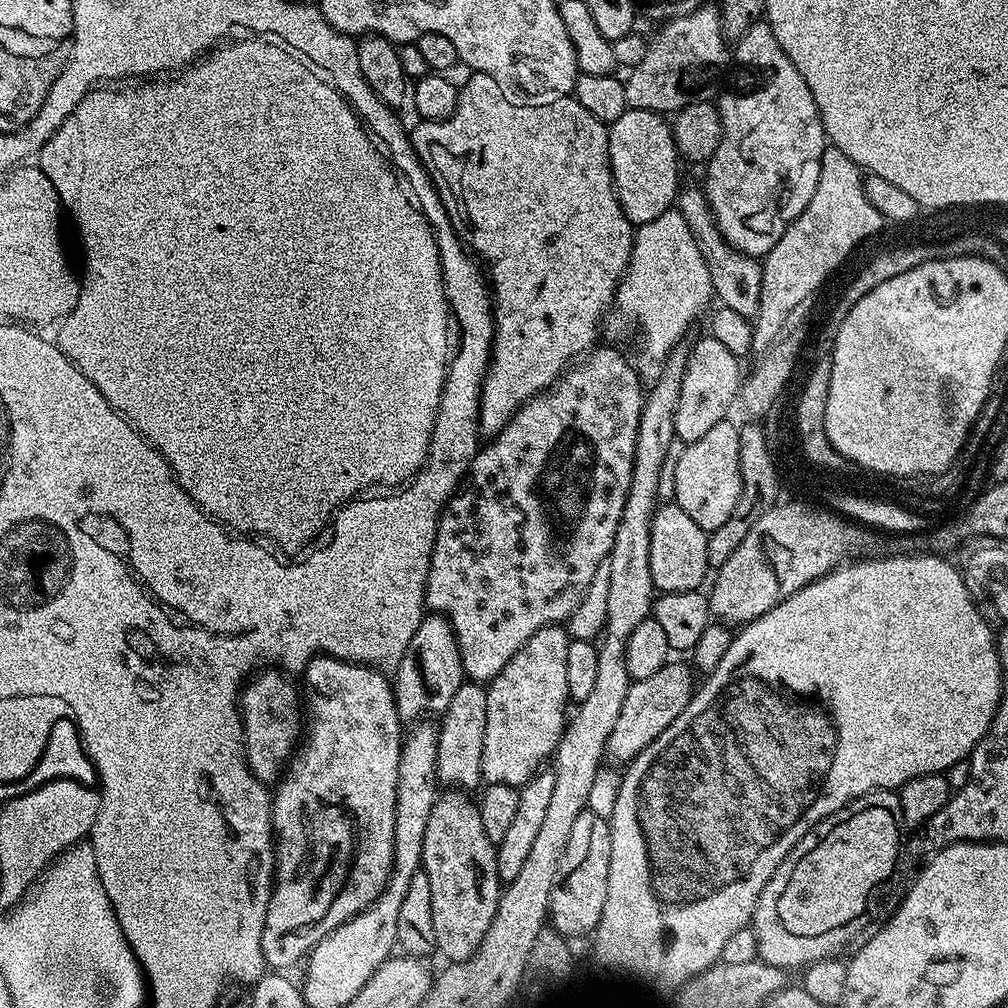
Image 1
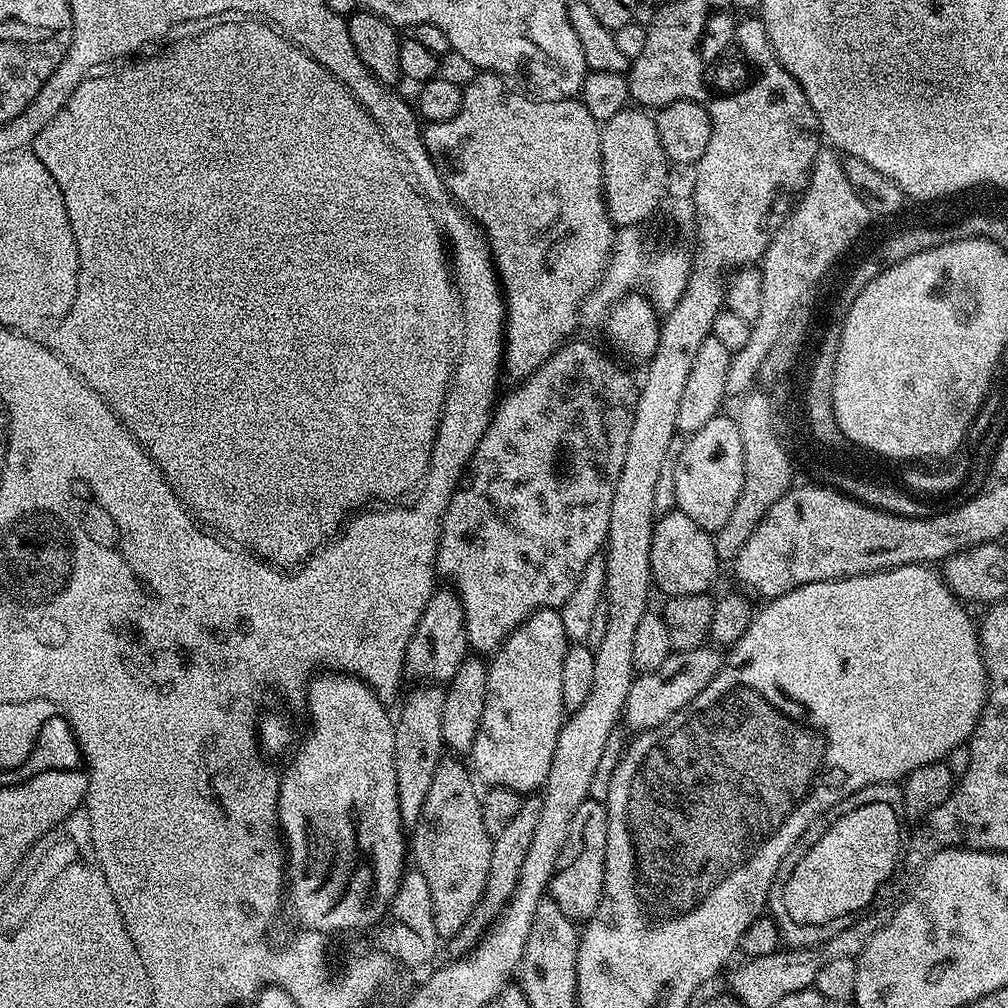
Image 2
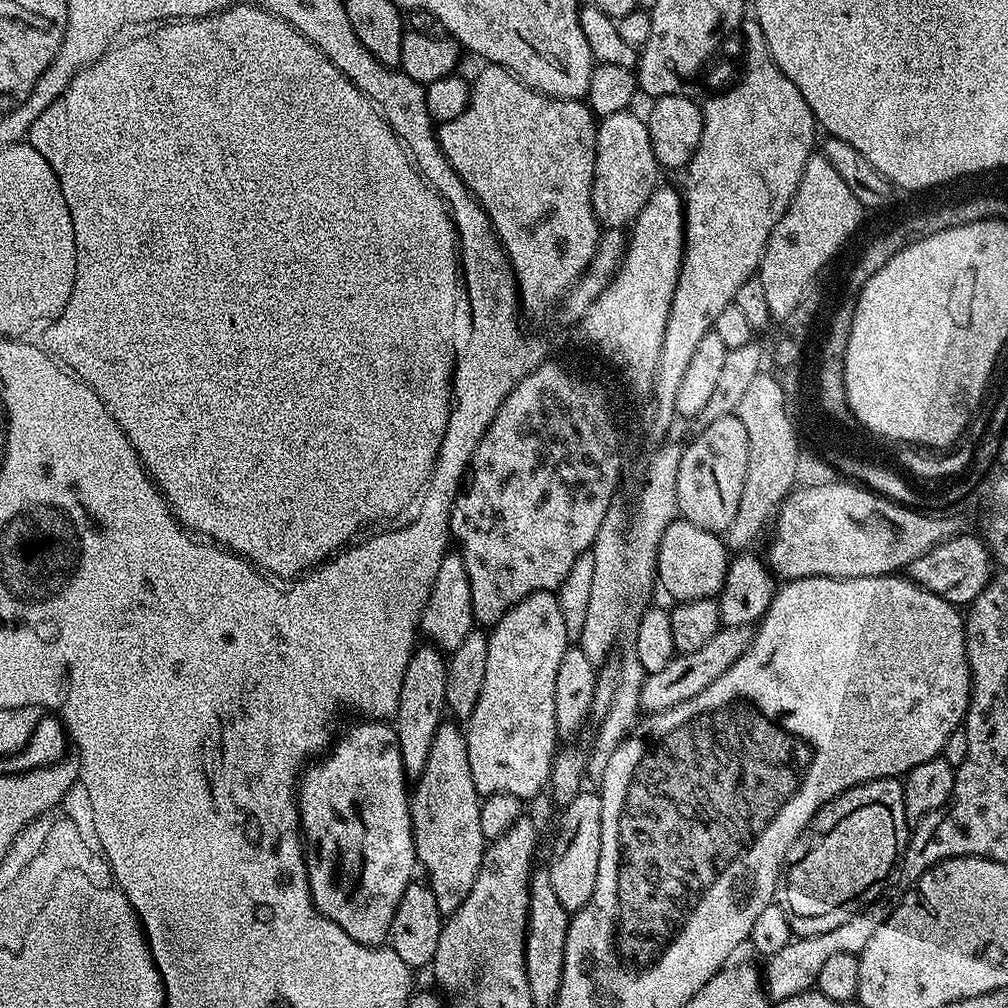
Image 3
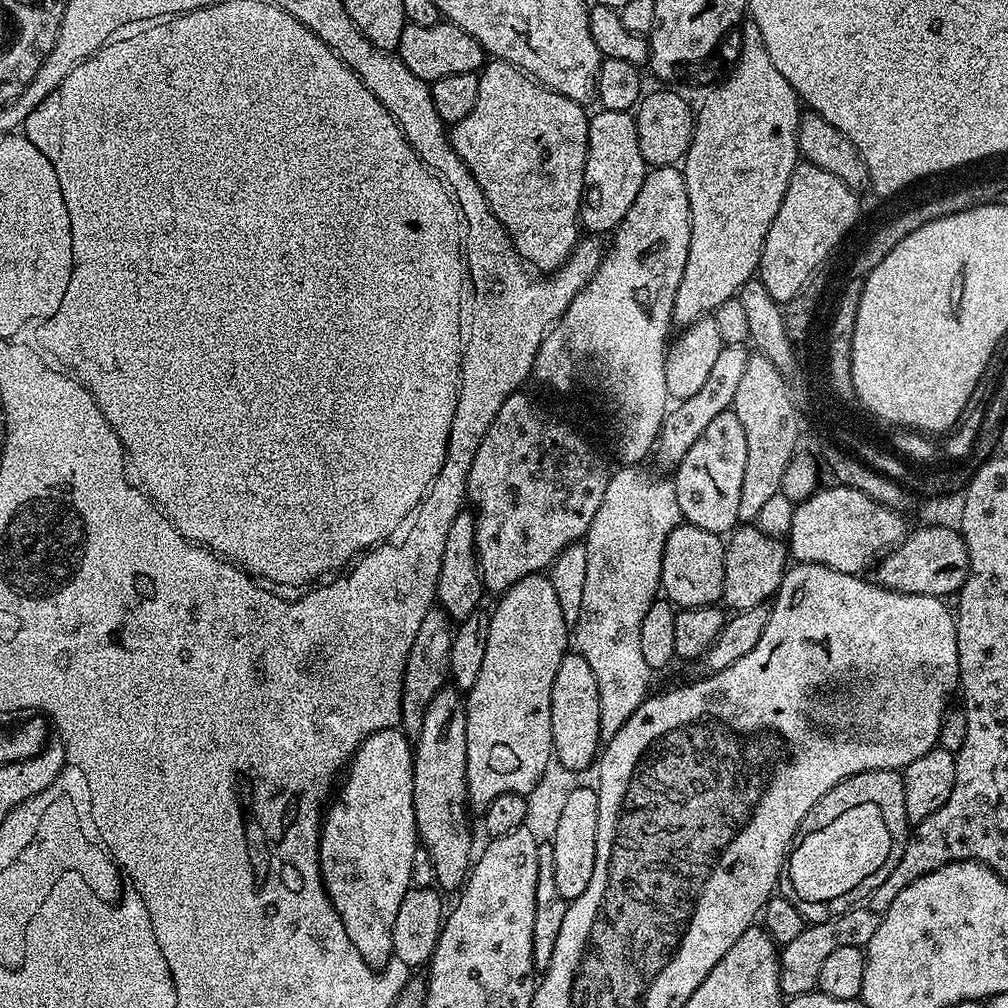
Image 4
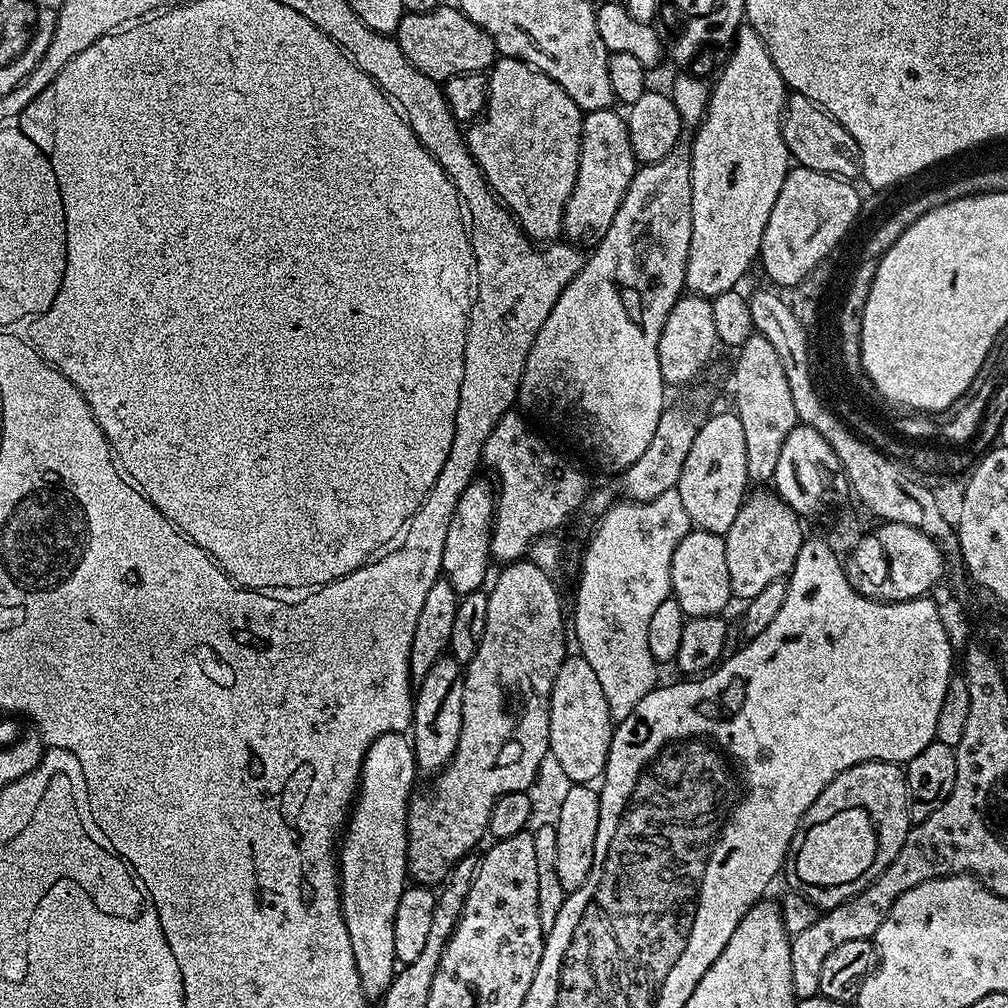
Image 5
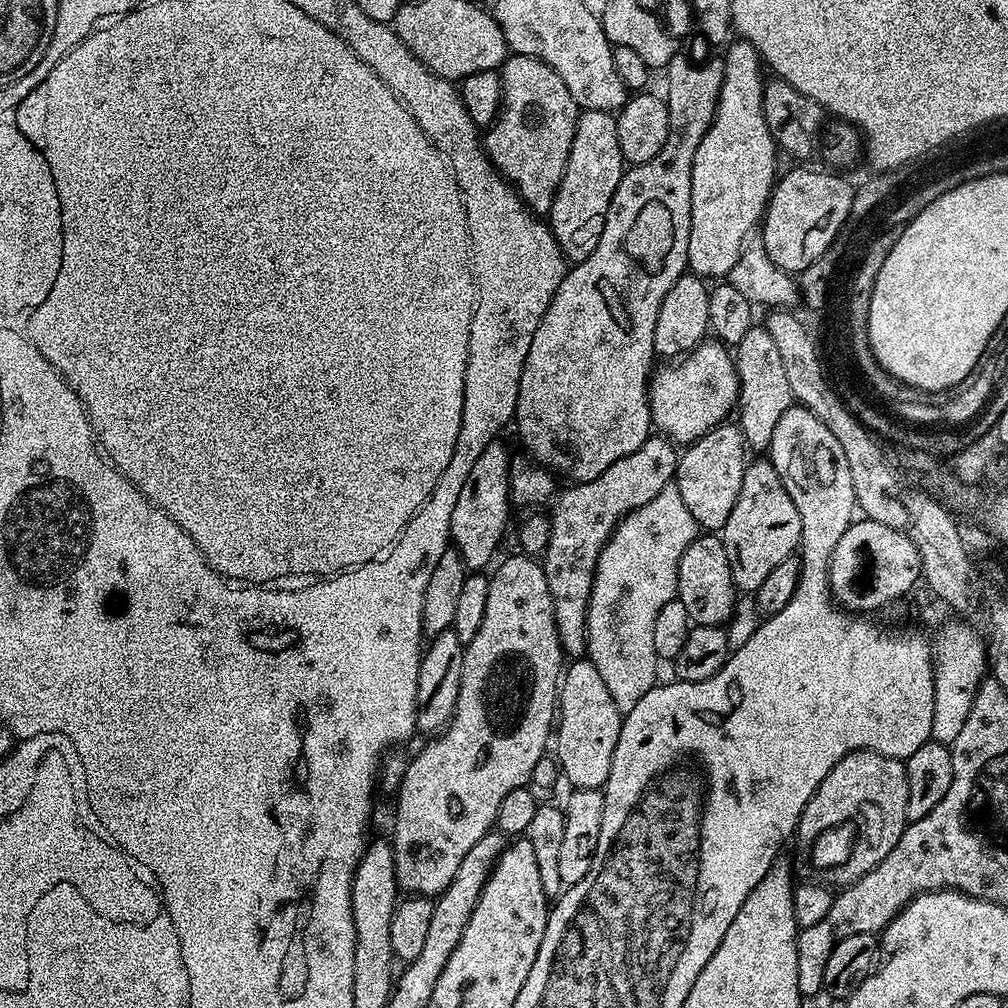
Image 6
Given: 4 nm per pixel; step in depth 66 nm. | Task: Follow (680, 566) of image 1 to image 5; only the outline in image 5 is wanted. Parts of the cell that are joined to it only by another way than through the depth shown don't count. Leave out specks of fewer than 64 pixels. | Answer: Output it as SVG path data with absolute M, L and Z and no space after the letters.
M693 530L678 542L674 562L670 564L672 596L682 606L685 617L719 616L734 597L730 586L730 569L726 566L726 546L723 536L713 532Z

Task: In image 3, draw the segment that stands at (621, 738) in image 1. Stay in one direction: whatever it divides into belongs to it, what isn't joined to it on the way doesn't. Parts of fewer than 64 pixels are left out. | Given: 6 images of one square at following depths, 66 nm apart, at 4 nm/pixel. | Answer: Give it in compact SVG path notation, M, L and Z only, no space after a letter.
M750 624L721 627L720 631L714 634L714 638L706 642L706 646L701 646L698 650L679 653L673 656L671 662L663 670L647 673L640 691L641 709L648 714L665 712L678 706L678 702L686 702L702 694L702 690L706 690L710 682L722 678L722 674L726 674L726 670L730 670L730 666L734 666L734 662L738 662L742 654L746 654L746 650L752 645L753 635L754 628Z

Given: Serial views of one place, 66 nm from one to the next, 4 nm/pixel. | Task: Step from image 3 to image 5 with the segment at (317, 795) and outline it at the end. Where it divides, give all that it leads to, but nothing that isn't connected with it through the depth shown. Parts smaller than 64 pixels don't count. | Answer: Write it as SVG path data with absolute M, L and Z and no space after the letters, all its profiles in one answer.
M402 732L382 734L366 750L364 765L360 771L358 791L338 844L338 883L340 885L340 909L350 934L350 946L354 950L354 966L358 966L358 978L365 996L379 998L392 985L398 971L394 954L394 913L398 911L398 898L402 898L409 883L408 875L408 802L414 795L418 769L411 739Z

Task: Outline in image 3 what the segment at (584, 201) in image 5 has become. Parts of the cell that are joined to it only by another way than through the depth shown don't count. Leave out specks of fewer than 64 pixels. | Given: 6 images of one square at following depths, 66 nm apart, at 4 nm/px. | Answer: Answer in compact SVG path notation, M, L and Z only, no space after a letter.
M635 111L619 112L603 117L596 125L596 161L594 162L594 182L592 183L592 209L596 219L605 229L627 229L636 216L646 206L650 194L658 186L662 167L657 162L650 134L643 119L635 116Z

